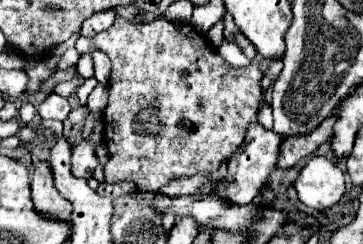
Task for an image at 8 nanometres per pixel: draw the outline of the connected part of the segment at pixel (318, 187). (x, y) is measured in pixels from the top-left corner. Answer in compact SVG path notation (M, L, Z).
M313 156L301 170L295 190L305 206L317 212L327 212L343 200L347 186L343 172L335 162L329 162L323 156Z

